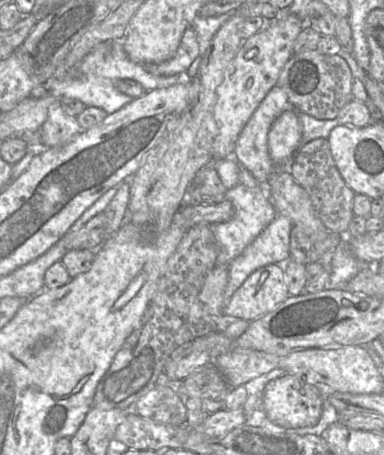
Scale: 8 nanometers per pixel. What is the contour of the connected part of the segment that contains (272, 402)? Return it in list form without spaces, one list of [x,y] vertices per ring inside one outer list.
[[[287,374],[266,384],[263,407],[267,418],[281,427],[313,426],[322,414],[323,396],[316,386]]]

